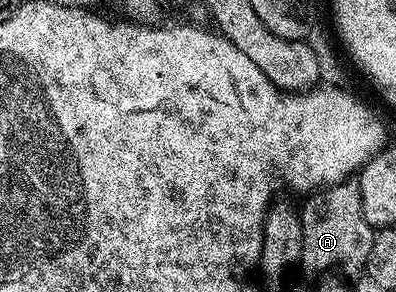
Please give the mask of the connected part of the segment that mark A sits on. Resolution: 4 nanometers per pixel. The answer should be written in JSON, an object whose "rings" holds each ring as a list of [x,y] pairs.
{"rings":[[[354,181],[331,183],[305,196],[306,204],[300,207],[302,221],[302,253],[300,267],[306,271],[330,273],[334,267],[365,268],[366,258],[372,249],[375,228],[364,221],[358,184]]]}

